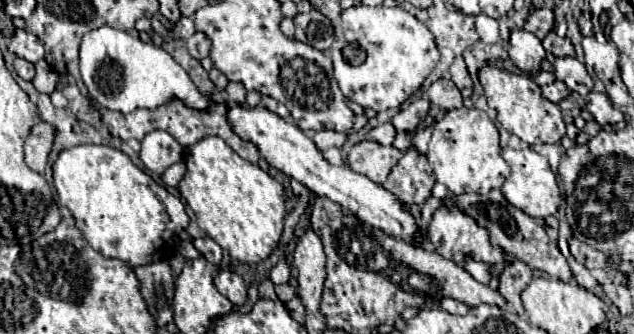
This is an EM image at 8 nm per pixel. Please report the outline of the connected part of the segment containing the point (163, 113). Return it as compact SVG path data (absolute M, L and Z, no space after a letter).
M171 98L169 102L165 102L165 106L157 106L157 110L135 110L131 114L121 114L121 112L113 112L113 110L105 110L101 106L97 106L99 112L101 112L101 124L109 128L109 132L113 136L119 136L121 140L143 140L145 134L153 132L153 130L167 130L183 148L189 148L191 144L199 142L201 138L207 138L207 136L221 136L243 160L249 160L253 164L257 164L259 160L259 150L253 142L245 142L241 140L233 128L229 126L227 122L227 104L225 102L213 102L211 100L211 106L205 108L205 110L193 110L189 106L185 106L179 98Z

